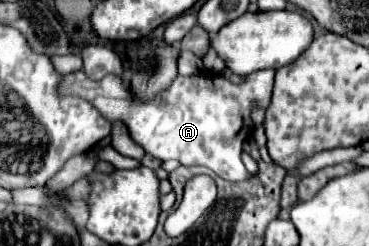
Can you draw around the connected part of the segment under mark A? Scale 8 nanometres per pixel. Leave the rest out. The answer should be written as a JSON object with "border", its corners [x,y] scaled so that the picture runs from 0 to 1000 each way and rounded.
{"border":[[[225,285],[192,293],[171,317],[171,350],[160,350],[160,382],[214,382],[214,398],[236,398],[236,415],[252,415],[257,439],[279,463],[279,480],[290,480],[295,496],[328,488],[344,520],[355,561],[393,602],[398,626],[431,642],[431,650],[485,650],[496,675],[561,675],[572,683],[588,715],[599,715],[604,732],[621,740],[648,740],[659,724],[675,724],[680,707],[664,691],[659,659],[653,659],[653,618],[659,618],[659,569],[669,569],[686,537],[686,488],[680,488],[680,439],[686,423],[696,431],[724,431],[734,407],[734,366],[740,366],[740,317],[745,317],[745,285],[702,285],[686,293],[680,309],[664,317],[659,341],[631,341],[615,317],[593,309],[593,301],[539,301],[539,309],[480,309],[474,333],[442,366],[436,382],[425,382],[425,398],[393,415],[377,407],[339,341],[322,309],[290,309],[274,333],[247,333],[247,317],[236,317],[225,301]]]}

